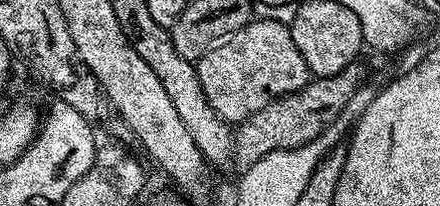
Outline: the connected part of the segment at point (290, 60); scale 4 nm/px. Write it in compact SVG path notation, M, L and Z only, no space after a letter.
M275 17L268 19L253 18L247 23L226 45L218 45L218 49L210 49L206 57L195 60L198 81L202 85L202 93L206 93L206 101L210 101L210 109L219 119L223 119L229 125L239 125L254 113L266 109L276 99L281 99L284 95L293 95L296 91L301 91L310 82L310 72L302 54L291 36L289 24L279 23Z

